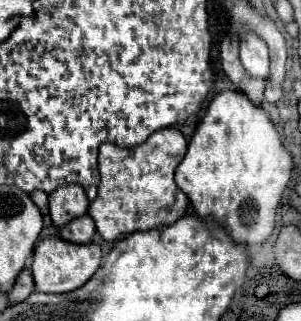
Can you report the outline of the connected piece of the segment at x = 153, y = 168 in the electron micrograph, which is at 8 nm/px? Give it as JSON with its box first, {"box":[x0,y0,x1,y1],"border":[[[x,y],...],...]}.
{"box":[89,128,187,242],"border":[[[161,128],[153,132],[143,144],[135,148],[119,148],[115,144],[101,144],[99,148],[99,192],[89,206],[89,216],[95,220],[97,232],[103,240],[115,242],[137,230],[173,224],[187,208],[187,196],[177,188],[173,174],[183,160],[187,148],[185,138],[175,128]]]}

